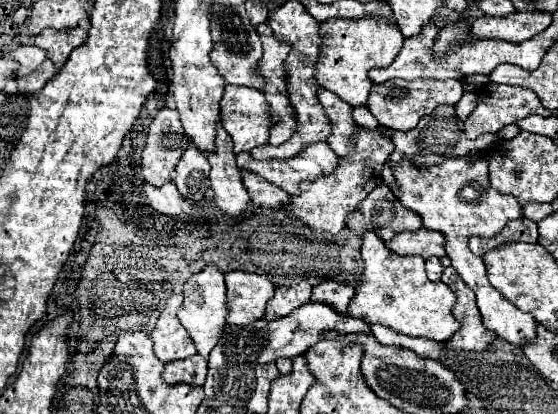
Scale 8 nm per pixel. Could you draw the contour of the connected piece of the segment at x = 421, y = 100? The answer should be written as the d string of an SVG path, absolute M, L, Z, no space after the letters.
M391 79L381 85L371 87L371 95L365 103L365 107L373 113L373 117L387 129L399 129L399 131L409 131L413 129L423 115L429 115L437 105L447 103L455 105L459 103L463 95L463 87L459 79L447 79L447 81L429 81L429 79L415 79L415 81L405 81L405 79Z

